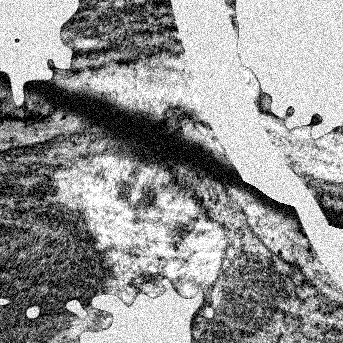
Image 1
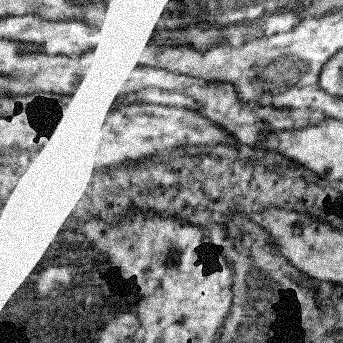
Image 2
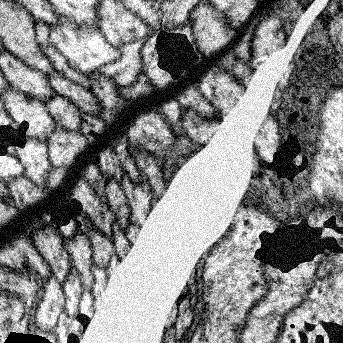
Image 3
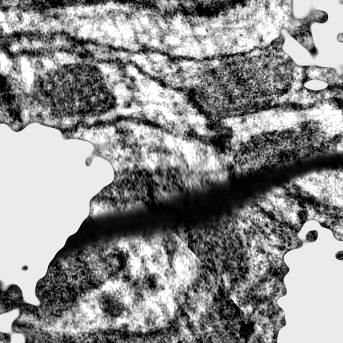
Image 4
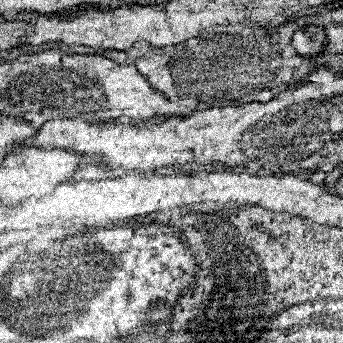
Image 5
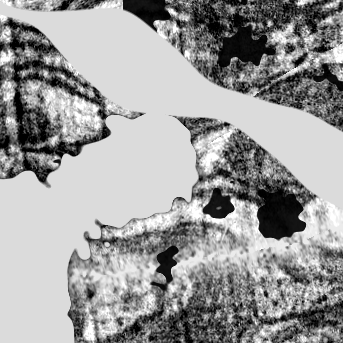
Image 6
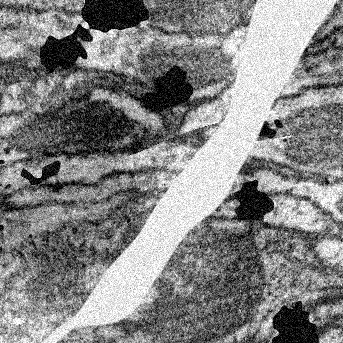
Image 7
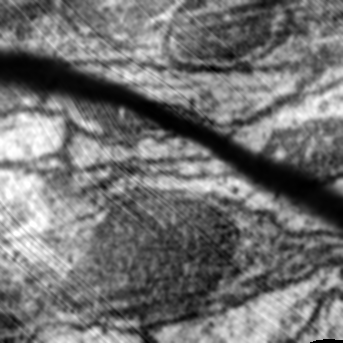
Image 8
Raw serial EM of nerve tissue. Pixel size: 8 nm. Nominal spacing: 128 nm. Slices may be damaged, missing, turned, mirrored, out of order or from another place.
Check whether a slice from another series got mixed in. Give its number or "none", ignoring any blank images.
3

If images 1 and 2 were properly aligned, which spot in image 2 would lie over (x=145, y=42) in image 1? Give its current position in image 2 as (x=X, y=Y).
(x=196, y=23)

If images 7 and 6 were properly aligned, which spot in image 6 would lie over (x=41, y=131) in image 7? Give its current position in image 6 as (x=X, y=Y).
(x=37, y=161)

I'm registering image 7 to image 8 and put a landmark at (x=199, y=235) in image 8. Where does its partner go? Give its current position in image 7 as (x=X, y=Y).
(x=226, y=269)

